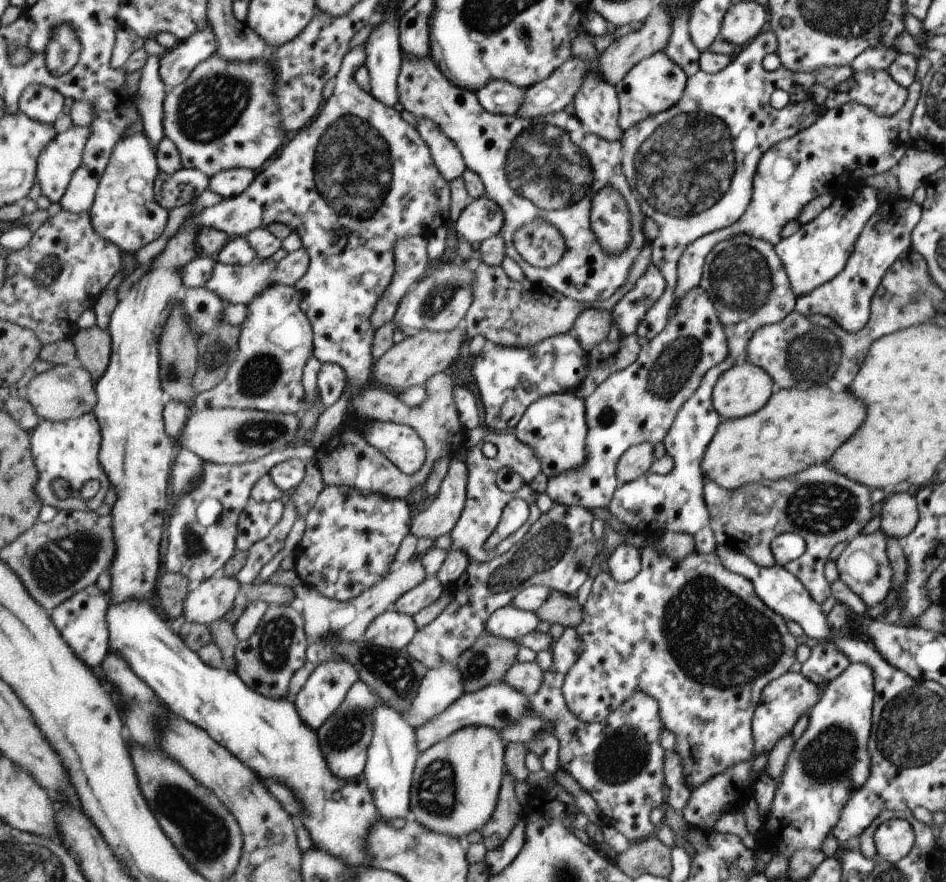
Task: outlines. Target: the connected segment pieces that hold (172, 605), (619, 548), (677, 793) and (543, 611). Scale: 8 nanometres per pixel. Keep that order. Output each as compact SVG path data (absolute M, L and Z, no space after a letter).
M165 571L163 578L159 578L157 592L161 606L165 608L168 619L184 616L185 601L190 591L187 590L187 584L190 579L184 574Z
M617 545L609 554L607 562L607 572L612 575L615 582L629 582L641 569L641 550L630 545Z
M666 752L665 772L668 788L665 805L673 810L682 811L689 798L690 790L686 787L680 758L676 752Z
M550 590L549 598L534 613L538 620L550 625L561 624L564 627L575 628L582 619L581 608L574 596L565 596L557 590Z

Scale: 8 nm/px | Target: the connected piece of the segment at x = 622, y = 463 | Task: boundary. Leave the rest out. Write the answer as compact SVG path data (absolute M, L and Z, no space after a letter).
M641 442L641 444L630 446L622 454L621 460L617 464L617 478L619 485L627 483L641 474L648 472L649 467L653 464L653 442Z

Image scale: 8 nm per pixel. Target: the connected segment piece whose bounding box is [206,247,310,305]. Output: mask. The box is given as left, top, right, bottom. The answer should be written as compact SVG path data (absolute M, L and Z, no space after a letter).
M305 247L295 252L290 252L278 263L270 261L263 262L257 260L247 266L229 266L226 264L217 263L211 280L206 286L211 290L215 290L221 298L227 298L227 302L233 304L243 303L244 305L251 304L255 298L259 298L259 294L263 294L263 290L267 290L273 284L284 284L285 286L295 287L297 282L307 274L310 266L310 256L307 254Z

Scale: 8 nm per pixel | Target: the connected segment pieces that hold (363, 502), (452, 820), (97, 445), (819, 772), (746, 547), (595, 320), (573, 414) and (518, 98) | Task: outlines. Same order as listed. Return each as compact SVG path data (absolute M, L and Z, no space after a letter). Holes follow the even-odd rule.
M325 486L306 516L307 530L296 551L296 572L323 596L347 602L377 584L391 570L399 542L406 538L414 511L404 500L361 494L351 486Z
M463 726L449 737L420 752L410 788L410 818L435 834L447 834L459 840L464 839L475 828L486 824L497 808L497 792L501 788L499 782L503 776L503 744L495 734L497 732L491 726Z
M94 412L84 414L81 418L63 422L53 422L45 419L31 432L32 449L40 472L37 491L44 505L54 506L59 511L67 509L93 512L103 504L103 500L109 494L112 484L111 479L107 478L106 470L101 466L99 454L99 452L102 452L101 432L102 426ZM57 478L63 478L70 485L71 494L64 499L59 498L53 490L53 480L57 480ZM89 480L99 480L101 490L95 498L85 500L81 490Z
M850 662L839 676L826 684L822 700L808 713L807 727L791 747L787 764L783 768L783 776L779 778L779 786L775 788L771 808L760 816L760 828L754 839L755 849L769 850L772 854L781 854L787 859L795 850L801 848L819 850L823 838L837 824L839 812L851 792L861 788L869 776L867 740L871 730L873 692L873 672L867 663Z
M824 465L811 466L811 470L802 472L778 481L750 483L731 491L719 488L709 478L702 486L717 546L743 554L757 566L772 567L776 562L771 552L771 540L779 534L799 535L804 540L803 554L782 567L803 585L813 602L823 604L831 597L830 584L823 576L825 561L837 542L845 542L861 533L861 528L869 522L870 487Z
M592 305L591 308L585 309L581 314L578 314L570 333L583 346L589 344L589 346L594 347L605 341L612 319L613 316L611 316L609 309Z
M563 392L563 394L543 396L531 404L523 413L522 420L514 426L512 433L518 437L519 442L526 443L527 446L531 446L531 450L535 450L535 454L543 462L543 474L547 478L553 478L557 474L567 474L567 470L579 470L579 466L583 466L583 460L587 454L585 452L586 429L583 399Z
M494 80L487 82L486 86L474 93L485 110L491 114L517 116L526 87L513 86L505 80Z

